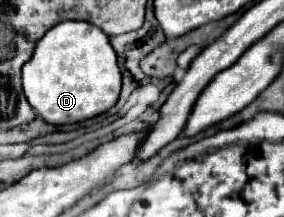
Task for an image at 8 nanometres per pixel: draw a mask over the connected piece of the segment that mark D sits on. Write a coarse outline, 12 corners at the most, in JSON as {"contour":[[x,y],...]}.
{"contour":[[88,22],[46,32],[22,66],[48,124],[110,110],[122,74]]}

